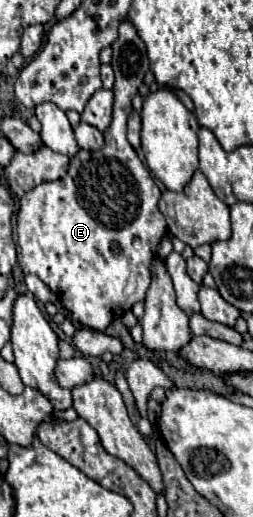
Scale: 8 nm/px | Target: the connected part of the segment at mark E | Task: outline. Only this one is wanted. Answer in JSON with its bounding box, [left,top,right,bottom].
[16,20,166,332]

